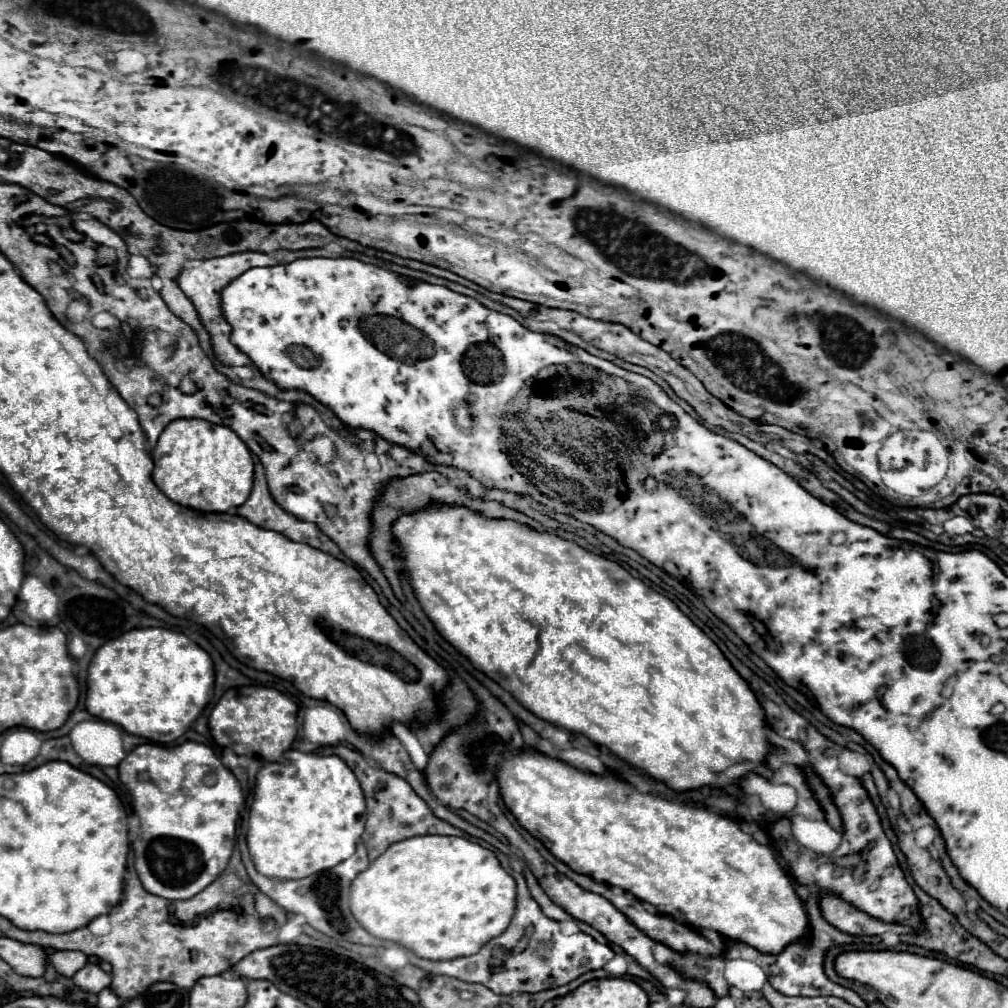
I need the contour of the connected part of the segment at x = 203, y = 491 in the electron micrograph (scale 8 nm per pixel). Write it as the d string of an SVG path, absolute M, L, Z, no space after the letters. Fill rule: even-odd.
M197 418L173 420L153 450L153 482L173 502L199 510L225 514L239 508L251 494L253 458L233 430Z

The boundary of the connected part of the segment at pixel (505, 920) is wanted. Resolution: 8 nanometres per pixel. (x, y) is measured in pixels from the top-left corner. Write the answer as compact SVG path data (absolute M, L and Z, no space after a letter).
M413 836L395 842L351 884L351 912L373 936L397 942L427 960L453 960L471 956L491 938L505 932L515 910L515 880L505 872L497 856L457 836Z

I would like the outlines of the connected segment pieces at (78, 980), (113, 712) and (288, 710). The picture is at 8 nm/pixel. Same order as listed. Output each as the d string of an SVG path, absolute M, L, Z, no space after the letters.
M87 964L73 976L75 986L79 986L83 992L93 992L99 994L103 988L111 984L111 974L103 972L97 964Z
M135 628L105 642L93 656L87 674L87 712L99 720L113 722L125 732L153 742L175 742L197 720L212 697L215 670L211 656L181 632L167 628Z
M241 686L241 688L231 688L227 690L217 706L213 708L209 716L209 730L211 736L219 746L231 748L239 756L253 756L263 762L277 762L283 752L289 750L291 742L295 740L297 734L297 704L289 700L285 694L277 692L275 688L265 688L265 686Z

